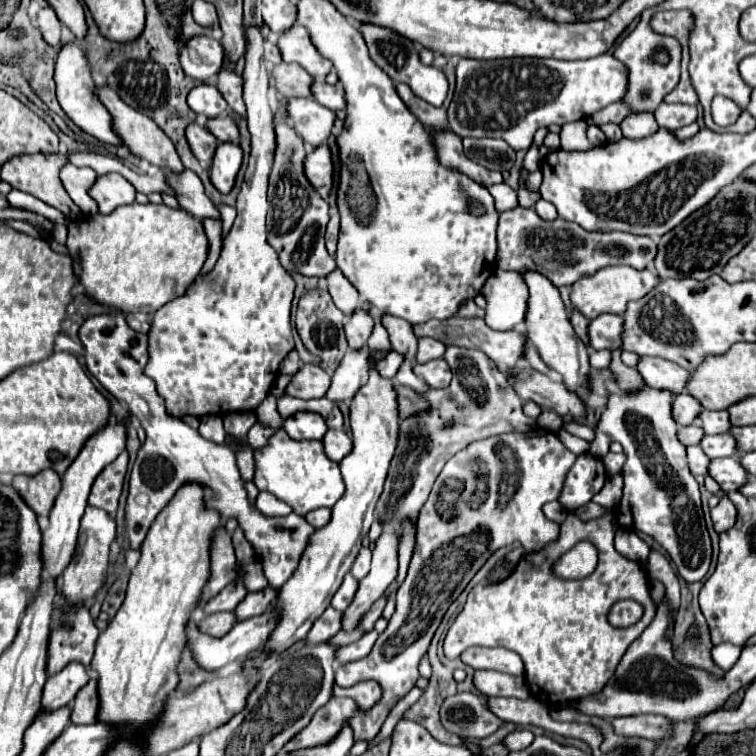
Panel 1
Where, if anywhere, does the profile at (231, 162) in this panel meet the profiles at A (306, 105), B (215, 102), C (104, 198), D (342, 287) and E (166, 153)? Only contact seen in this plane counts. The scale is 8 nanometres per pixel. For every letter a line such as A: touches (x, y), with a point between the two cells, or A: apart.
A: apart
B: apart
C: apart
D: apart
E: apart

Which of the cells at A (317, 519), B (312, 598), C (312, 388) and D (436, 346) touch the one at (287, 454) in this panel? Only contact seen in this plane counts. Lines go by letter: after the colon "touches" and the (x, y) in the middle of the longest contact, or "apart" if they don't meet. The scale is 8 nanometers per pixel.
A: touches (317, 508)
B: touches (343, 483)
C: apart
D: apart

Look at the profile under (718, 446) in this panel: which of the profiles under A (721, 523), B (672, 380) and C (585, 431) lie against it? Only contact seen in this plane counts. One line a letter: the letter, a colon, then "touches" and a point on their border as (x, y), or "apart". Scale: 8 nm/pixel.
A: apart
B: apart
C: apart

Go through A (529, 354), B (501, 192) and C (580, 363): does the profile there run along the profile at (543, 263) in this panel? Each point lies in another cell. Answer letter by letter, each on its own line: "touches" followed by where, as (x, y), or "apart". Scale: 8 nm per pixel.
A: apart
B: touches (507, 210)
C: touches (541, 273)

